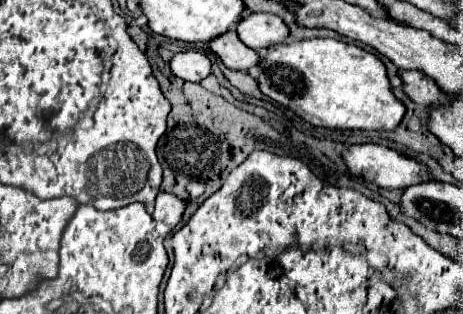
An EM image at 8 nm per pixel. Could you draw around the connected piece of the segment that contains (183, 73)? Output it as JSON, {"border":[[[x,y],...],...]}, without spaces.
{"border":[[[186,51],[186,53],[176,53],[170,61],[172,73],[184,81],[200,83],[212,73],[212,61],[198,51]]]}

